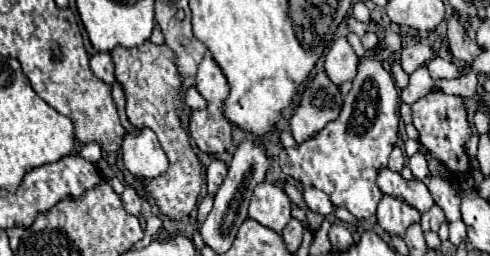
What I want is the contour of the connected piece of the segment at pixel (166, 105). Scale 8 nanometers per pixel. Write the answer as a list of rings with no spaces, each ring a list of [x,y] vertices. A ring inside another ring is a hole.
[[[147,41],[133,49],[115,47],[115,51],[111,51],[111,59],[115,63],[115,79],[127,97],[129,121],[135,123],[135,127],[153,129],[169,159],[169,167],[161,175],[139,181],[163,215],[181,221],[197,207],[203,177],[199,157],[189,143],[189,133],[181,125],[181,75],[175,67],[175,53],[165,43],[155,45]]]

